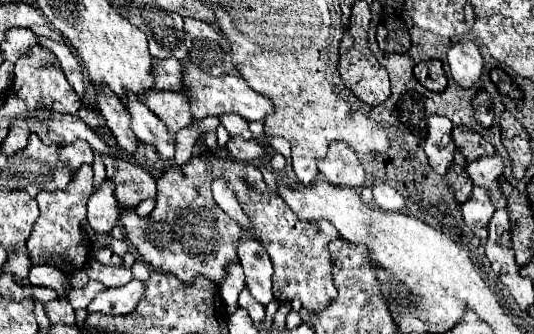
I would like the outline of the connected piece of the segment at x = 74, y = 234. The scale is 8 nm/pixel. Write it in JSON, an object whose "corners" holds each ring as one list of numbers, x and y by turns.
{"corners":[[83,165,75,171,71,185,65,191,41,191,35,199,39,203,41,215,27,239,27,255,31,259,31,265,51,265,61,269,63,273,71,275,77,269,83,269,89,261,91,241,85,237,81,229,81,221,85,221,87,215,87,199,93,191,93,169,91,165]]}

